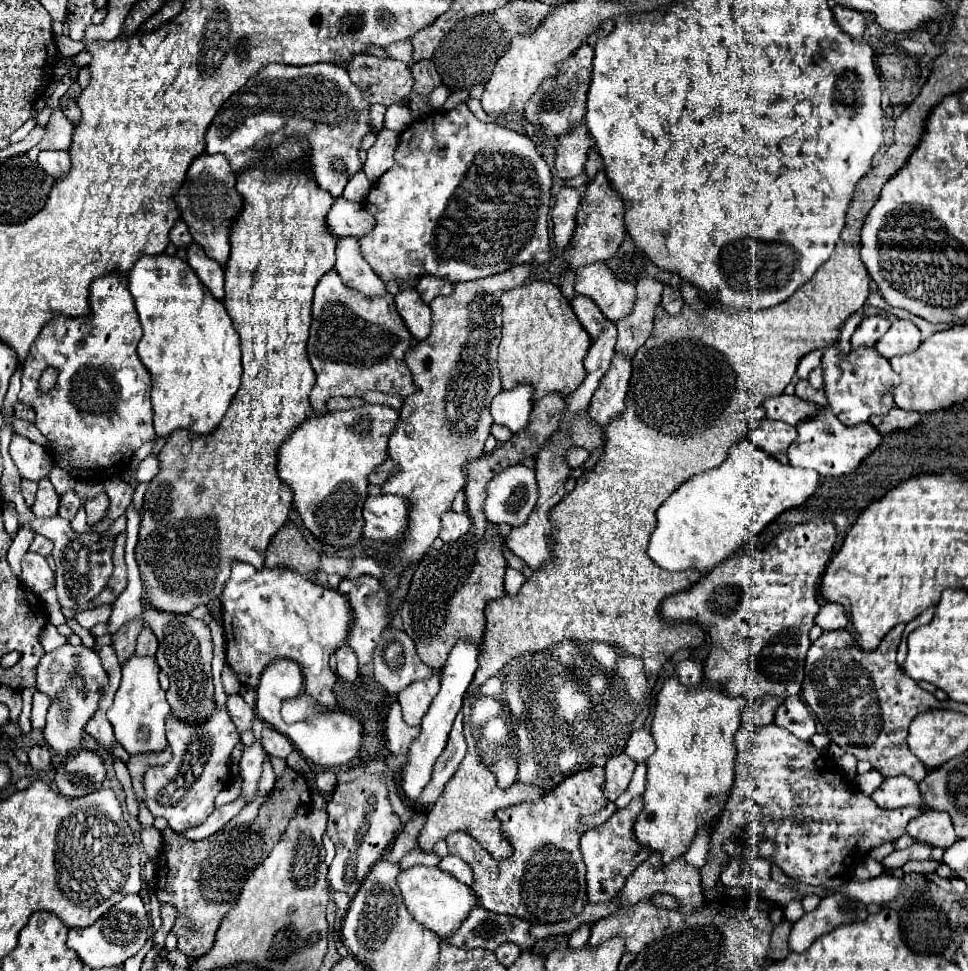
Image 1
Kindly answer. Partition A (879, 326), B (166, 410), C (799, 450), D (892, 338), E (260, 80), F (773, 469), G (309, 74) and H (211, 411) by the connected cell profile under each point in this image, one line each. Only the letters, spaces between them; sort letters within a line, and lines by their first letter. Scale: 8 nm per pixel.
A
B H
C
D
E G
F

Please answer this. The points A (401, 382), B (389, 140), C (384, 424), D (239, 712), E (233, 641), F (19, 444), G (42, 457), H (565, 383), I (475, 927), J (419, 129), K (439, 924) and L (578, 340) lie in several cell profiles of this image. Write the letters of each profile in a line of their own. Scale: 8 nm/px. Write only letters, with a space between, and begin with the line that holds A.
A
B
C
D
E
F G
H L
I
J
K

